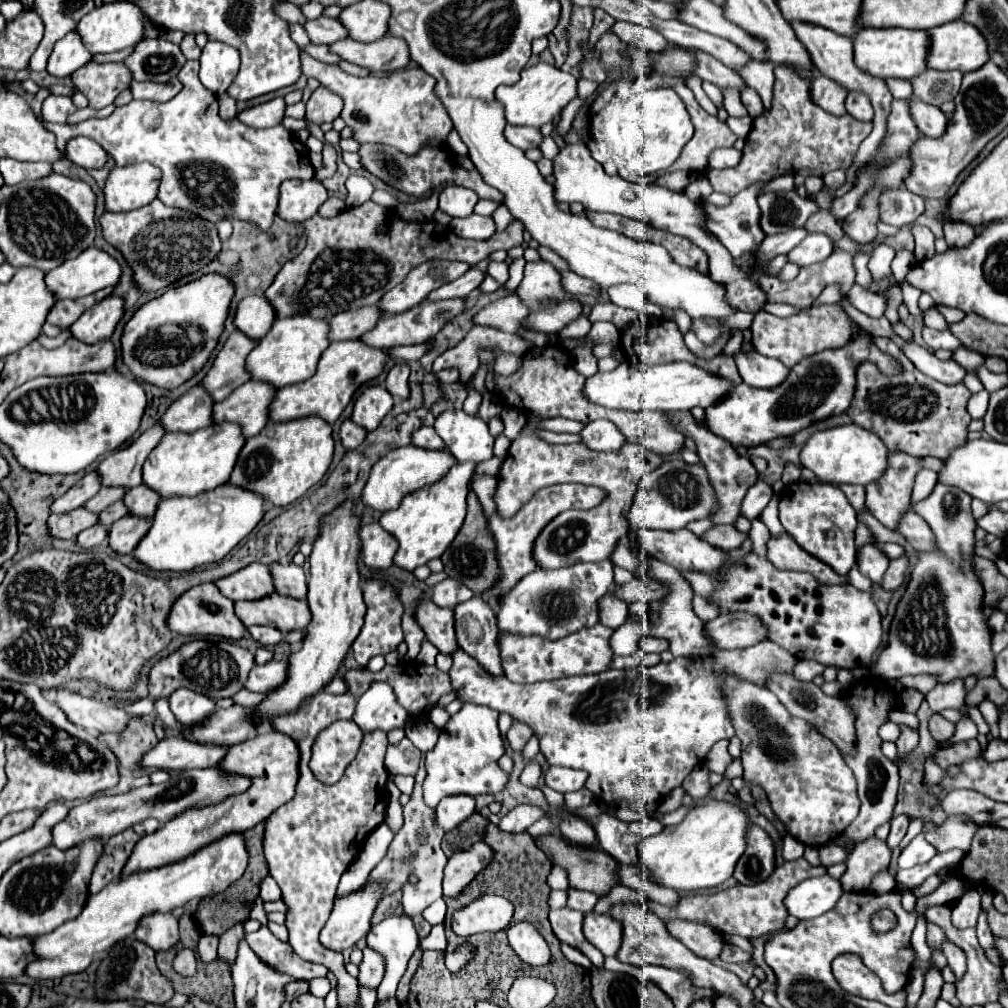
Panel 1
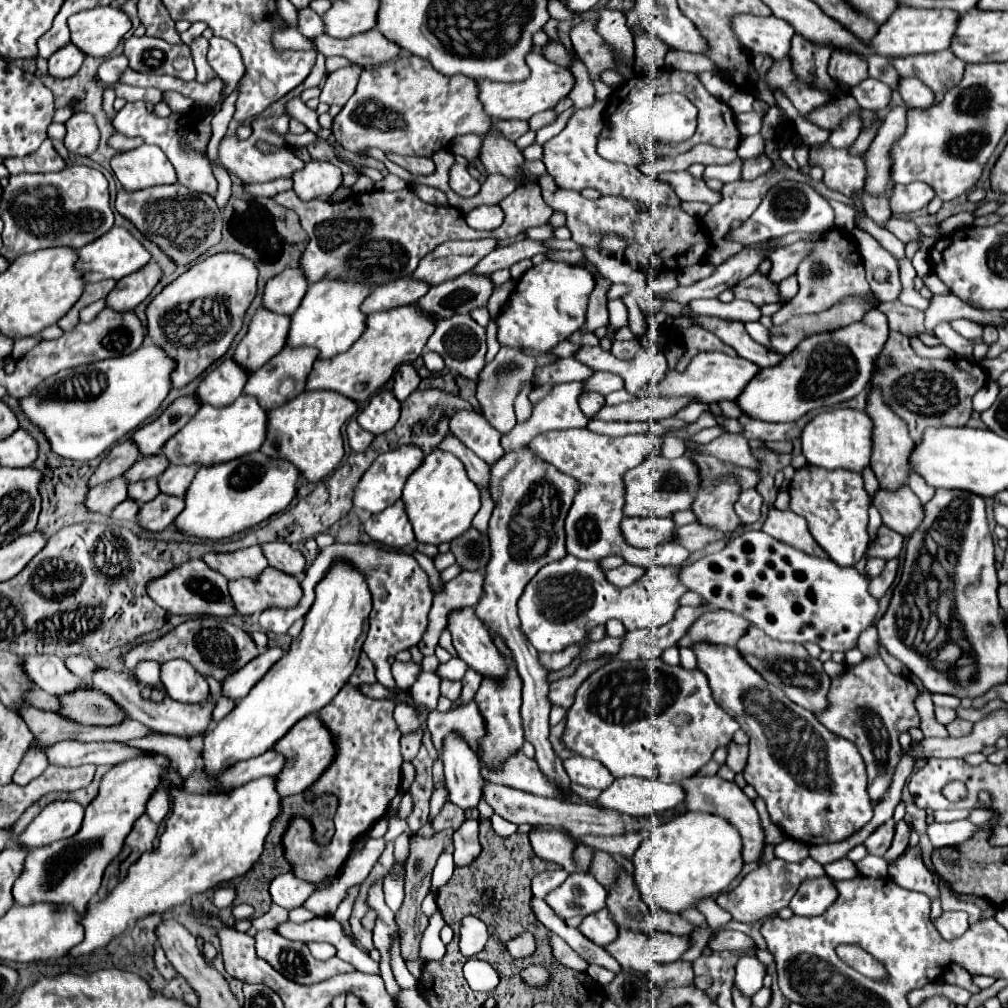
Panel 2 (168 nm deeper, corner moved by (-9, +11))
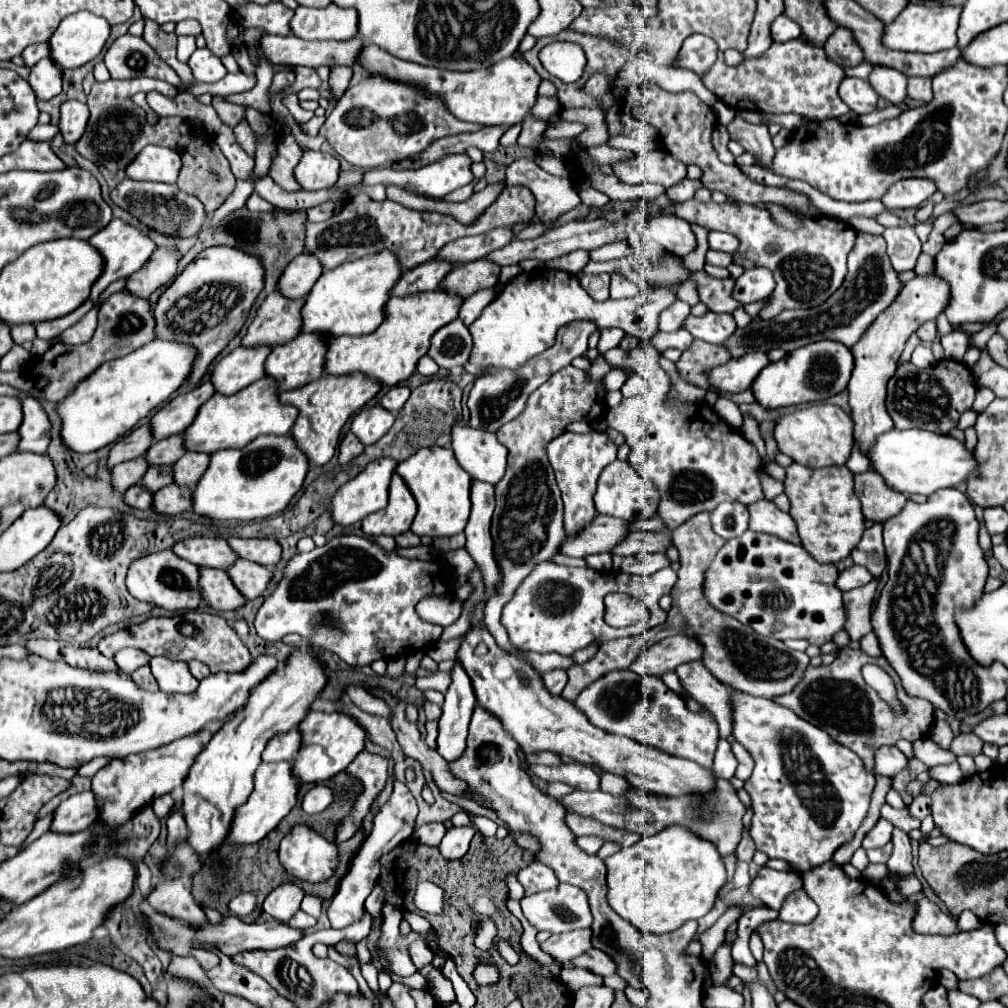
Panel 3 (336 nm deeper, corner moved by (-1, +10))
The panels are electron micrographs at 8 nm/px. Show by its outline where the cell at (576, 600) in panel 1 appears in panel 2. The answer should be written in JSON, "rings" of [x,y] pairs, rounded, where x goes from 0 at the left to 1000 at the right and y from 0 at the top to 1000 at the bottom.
{"rings":[[[561,551],[559,555],[537,563],[525,576],[515,594],[515,614],[519,628],[533,646],[551,648],[576,636],[584,624],[602,618],[608,612],[616,614],[622,626],[656,622],[668,614],[680,586],[682,582],[672,574],[672,563],[647,561],[625,582],[615,584],[602,576],[594,557],[578,557]]]}

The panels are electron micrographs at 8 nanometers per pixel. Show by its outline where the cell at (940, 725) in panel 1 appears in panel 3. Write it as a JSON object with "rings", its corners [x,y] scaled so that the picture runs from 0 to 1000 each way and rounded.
{"rings":[[[949,728],[949,732],[943,738],[943,746],[953,750],[953,748],[961,748],[961,750],[969,750],[973,748],[975,736],[967,730],[967,728]]]}

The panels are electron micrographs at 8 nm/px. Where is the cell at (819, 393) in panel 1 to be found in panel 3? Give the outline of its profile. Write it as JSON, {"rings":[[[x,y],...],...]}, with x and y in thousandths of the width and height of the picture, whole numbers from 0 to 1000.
{"rings":[[[813,337],[793,347],[783,349],[777,357],[767,359],[757,365],[755,373],[747,381],[747,391],[751,399],[759,405],[775,405],[775,403],[791,403],[799,399],[814,399],[832,389],[836,389],[842,381],[846,369],[846,351],[844,347],[828,337]]]}

